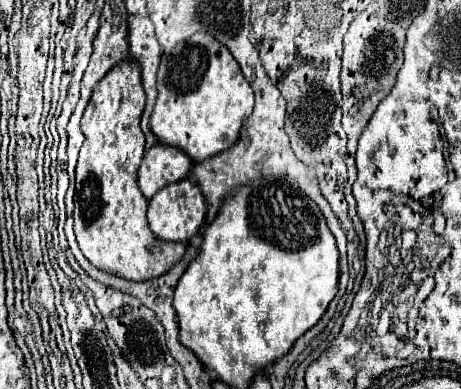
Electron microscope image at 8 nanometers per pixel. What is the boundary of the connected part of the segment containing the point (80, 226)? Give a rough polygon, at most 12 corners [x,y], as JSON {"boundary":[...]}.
{"boundary":[[123,60],[81,118],[75,236],[125,280],[165,274],[137,186],[139,66]]}

